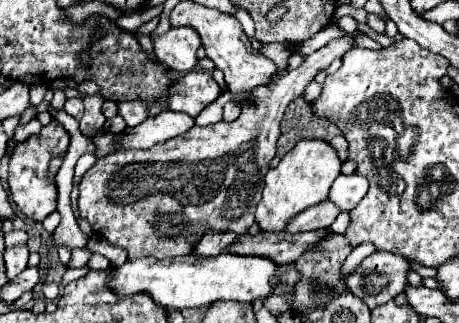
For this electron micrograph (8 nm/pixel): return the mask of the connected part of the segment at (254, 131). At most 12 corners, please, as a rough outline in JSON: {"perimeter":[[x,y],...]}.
{"perimeter":[[331,40],[235,122],[97,160],[79,212],[129,258],[255,222],[279,122]]}

